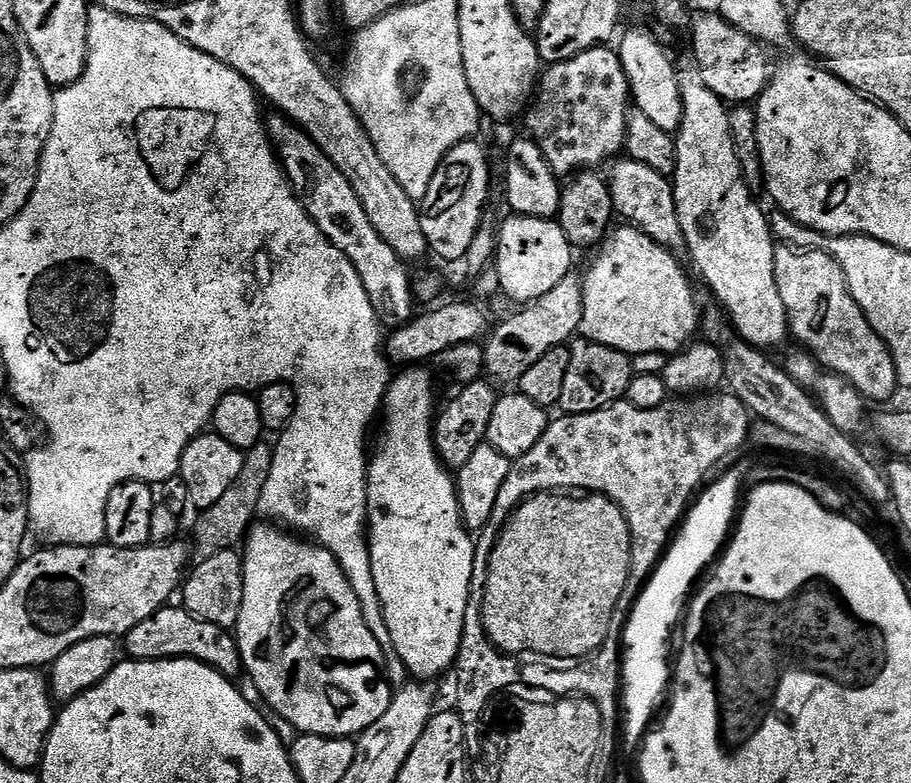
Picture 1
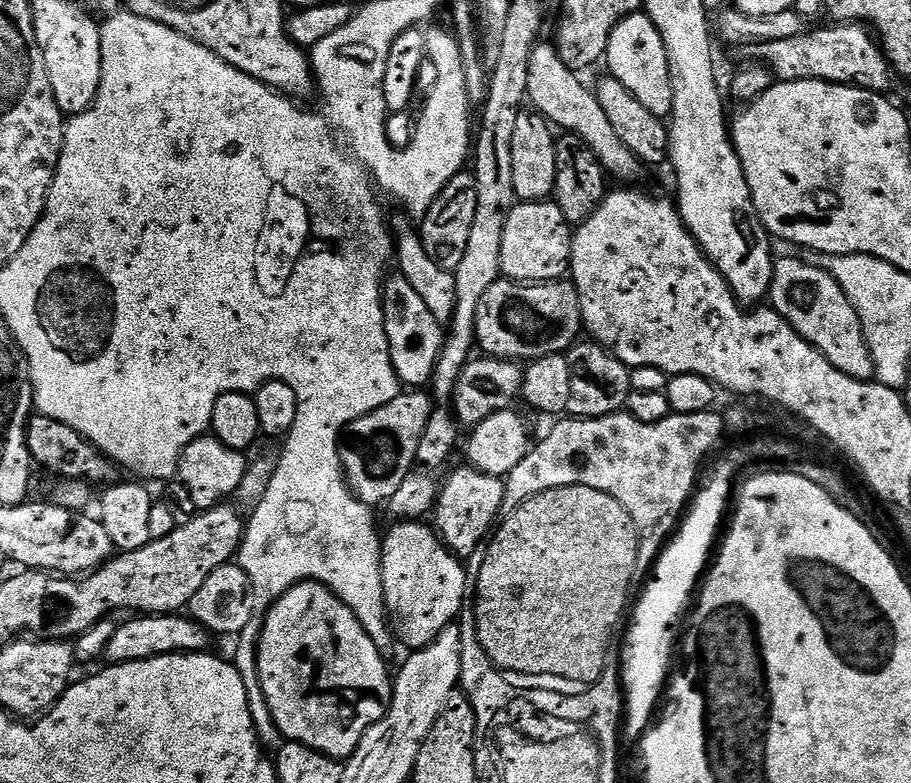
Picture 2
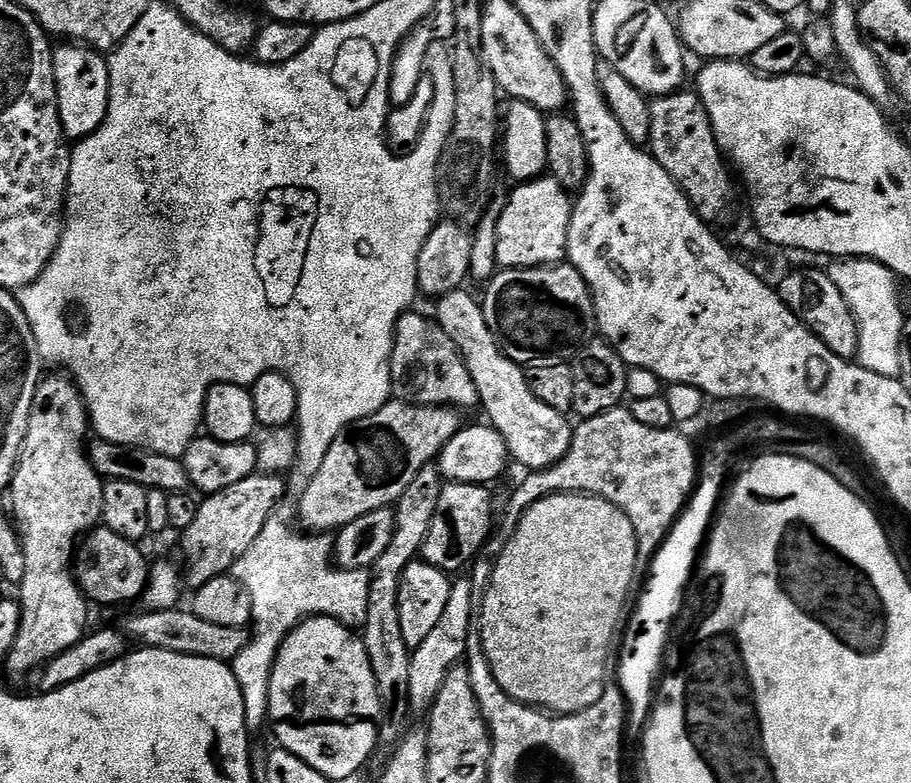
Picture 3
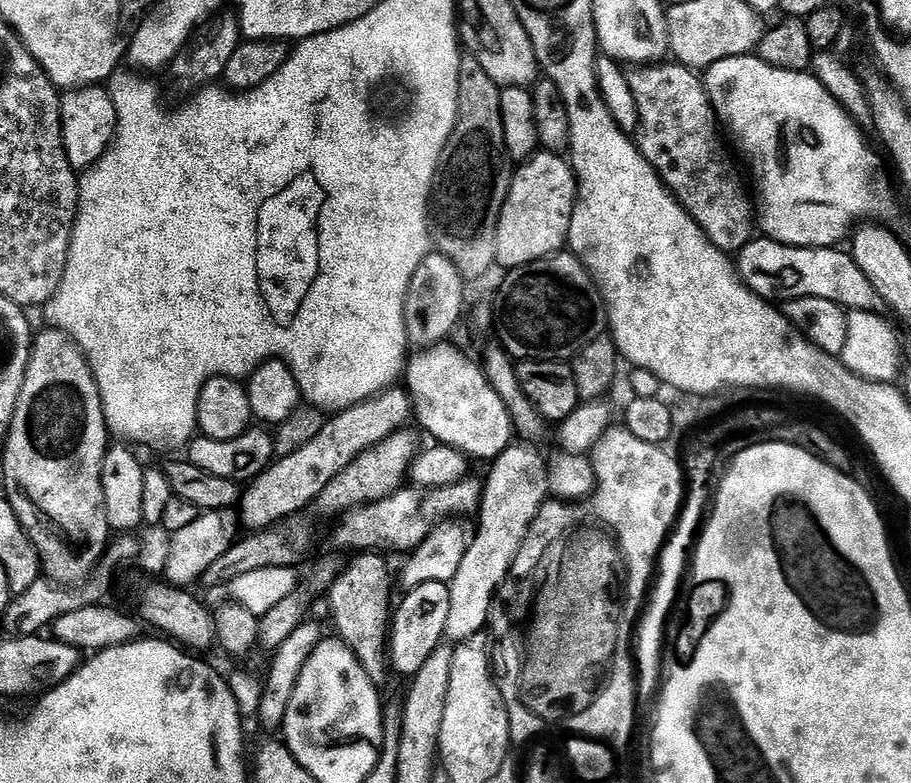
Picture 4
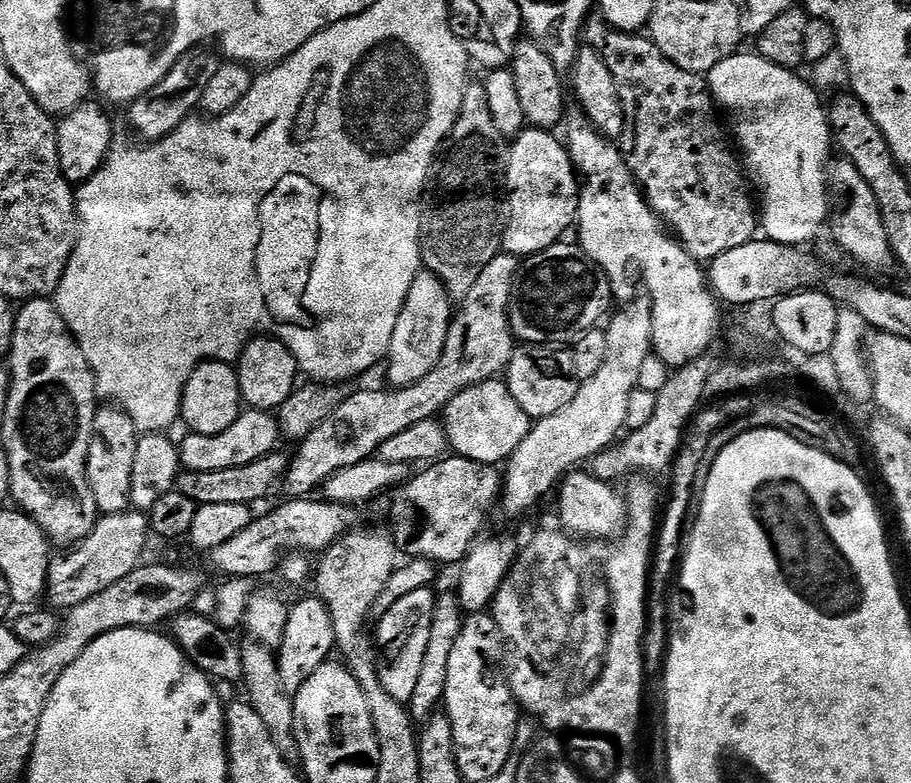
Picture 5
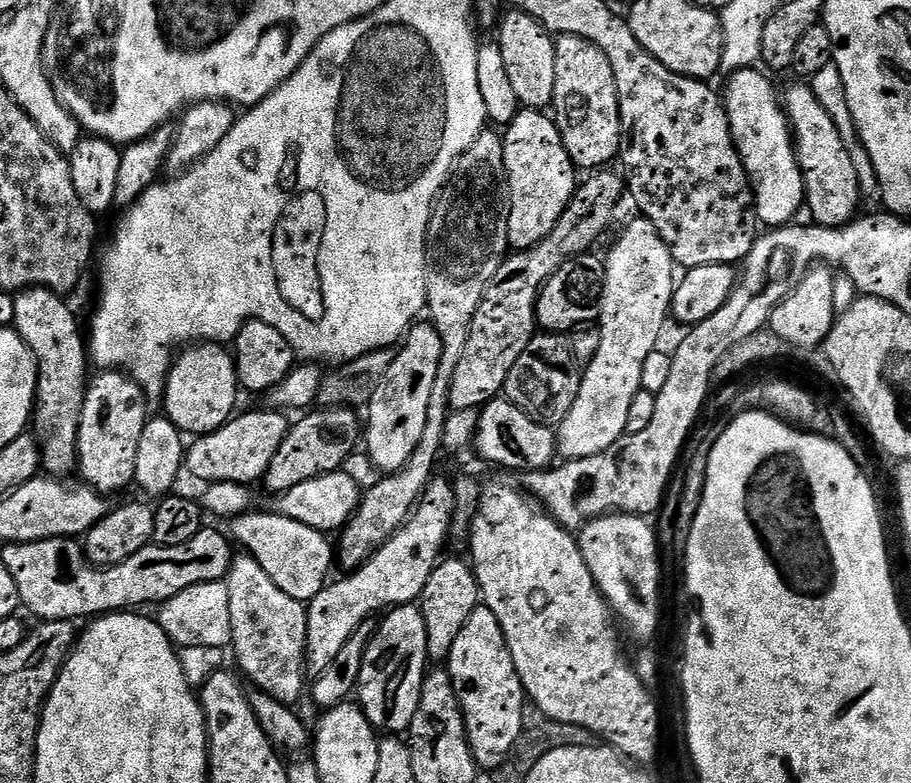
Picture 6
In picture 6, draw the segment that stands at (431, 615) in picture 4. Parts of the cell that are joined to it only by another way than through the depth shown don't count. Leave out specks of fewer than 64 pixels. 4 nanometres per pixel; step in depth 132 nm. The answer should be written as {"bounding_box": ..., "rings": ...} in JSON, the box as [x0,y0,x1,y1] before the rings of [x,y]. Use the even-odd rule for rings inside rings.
{"bounding_box":[358,606,430,734],"rings":[[[416,606],[393,608],[384,618],[384,621],[379,621],[376,635],[368,641],[360,667],[358,703],[373,728],[384,734],[404,734],[414,722],[426,669],[430,664],[426,622]]]}

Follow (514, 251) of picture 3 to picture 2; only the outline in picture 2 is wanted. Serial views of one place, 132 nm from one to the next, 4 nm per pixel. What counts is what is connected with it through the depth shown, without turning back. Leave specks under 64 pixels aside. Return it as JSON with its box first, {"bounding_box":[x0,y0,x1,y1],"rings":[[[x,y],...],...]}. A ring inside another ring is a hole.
{"bounding_box":[501,199,573,284],"rings":[[[551,199],[517,202],[514,210],[510,210],[510,218],[506,218],[506,231],[502,233],[501,273],[520,284],[565,279],[572,262],[573,235],[568,219]]]}

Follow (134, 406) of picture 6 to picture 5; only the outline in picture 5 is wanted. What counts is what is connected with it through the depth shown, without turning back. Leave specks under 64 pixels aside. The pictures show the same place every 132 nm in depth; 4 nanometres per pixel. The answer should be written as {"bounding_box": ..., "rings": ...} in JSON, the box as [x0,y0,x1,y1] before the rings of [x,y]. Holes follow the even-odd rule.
{"bounding_box":[86,406,138,516],"rings":[[[115,406],[97,407],[94,418],[96,433],[90,442],[90,454],[86,466],[86,478],[90,482],[90,490],[94,490],[94,502],[98,510],[105,516],[126,512],[132,508],[130,502],[130,480],[134,475],[134,454],[138,454],[138,433],[134,422],[121,408]]]}

